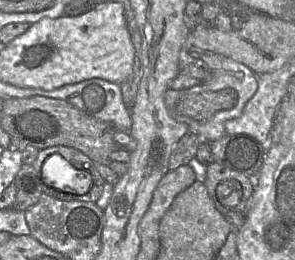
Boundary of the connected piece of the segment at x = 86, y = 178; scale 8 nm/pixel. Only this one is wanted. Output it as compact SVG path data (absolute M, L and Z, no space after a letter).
M54 155L44 162L40 178L46 186L74 195L84 195L92 186L89 172L74 168L59 155Z

